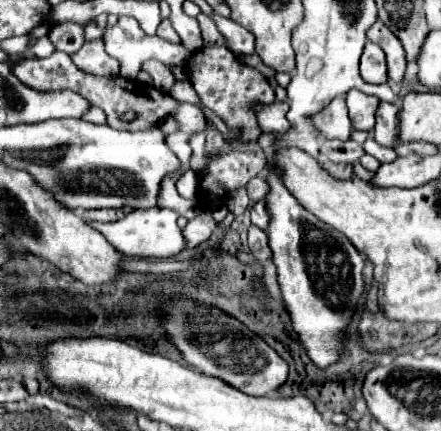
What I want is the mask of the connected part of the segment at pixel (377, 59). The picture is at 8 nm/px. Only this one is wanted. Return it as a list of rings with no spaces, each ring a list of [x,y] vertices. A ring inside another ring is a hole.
[[[366,42],[362,58],[360,58],[360,74],[366,82],[372,82],[372,84],[388,82],[386,60],[384,60],[384,54],[378,44]]]

